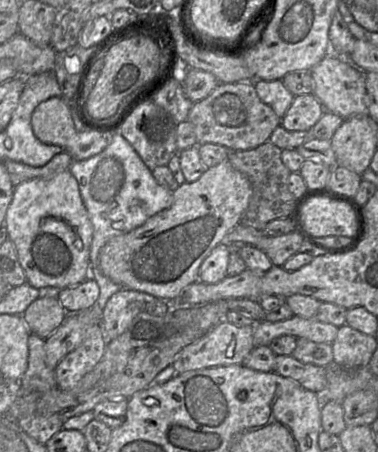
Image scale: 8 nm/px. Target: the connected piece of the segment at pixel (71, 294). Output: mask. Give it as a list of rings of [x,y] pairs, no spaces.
[[[87,278],[82,283],[56,291],[60,305],[68,313],[90,309],[99,296],[99,287],[92,278]]]

